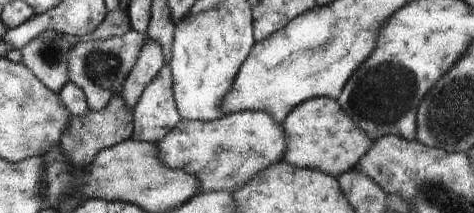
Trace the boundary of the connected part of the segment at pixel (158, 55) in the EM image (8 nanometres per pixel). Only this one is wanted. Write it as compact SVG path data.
M148 37L144 49L141 50L140 57L136 61L136 65L128 75L127 81L123 83L123 89L119 93L124 97L125 103L129 107L132 108L136 105L140 95L151 85L152 78L155 78L160 73L165 63L166 56L161 43L157 43L155 39Z

